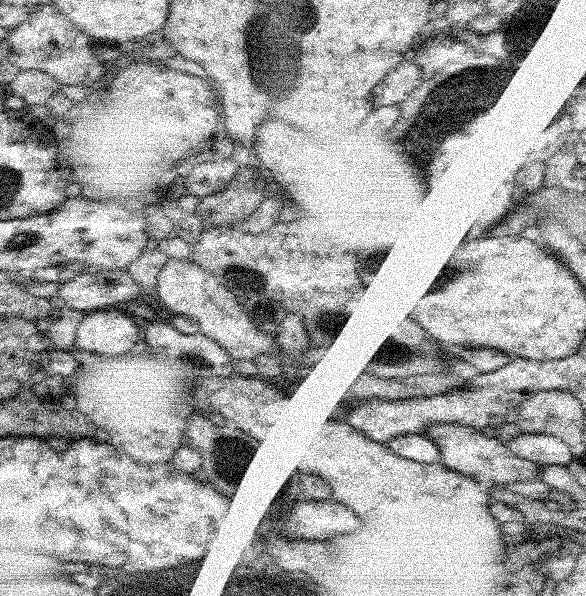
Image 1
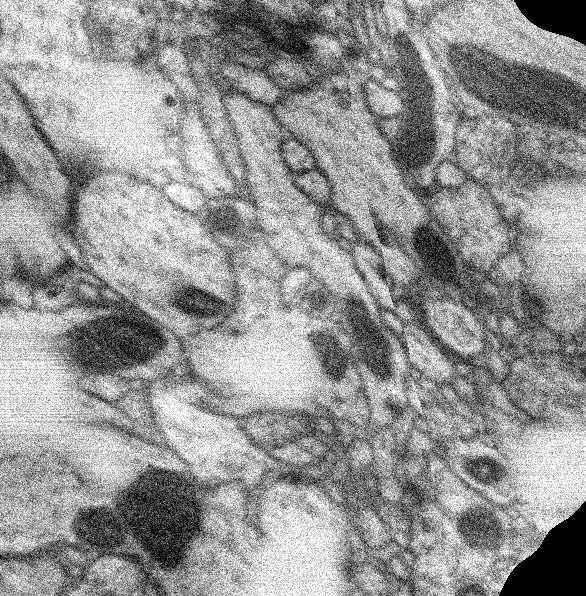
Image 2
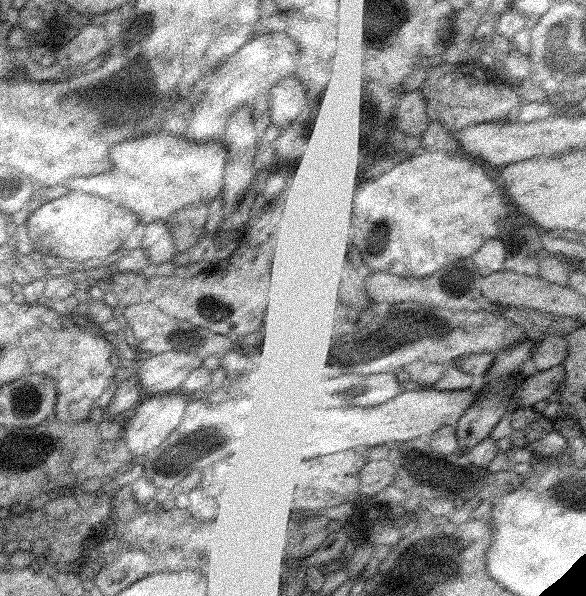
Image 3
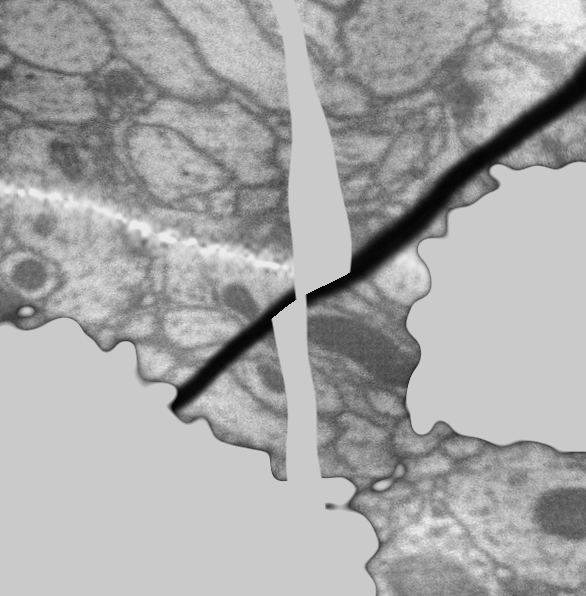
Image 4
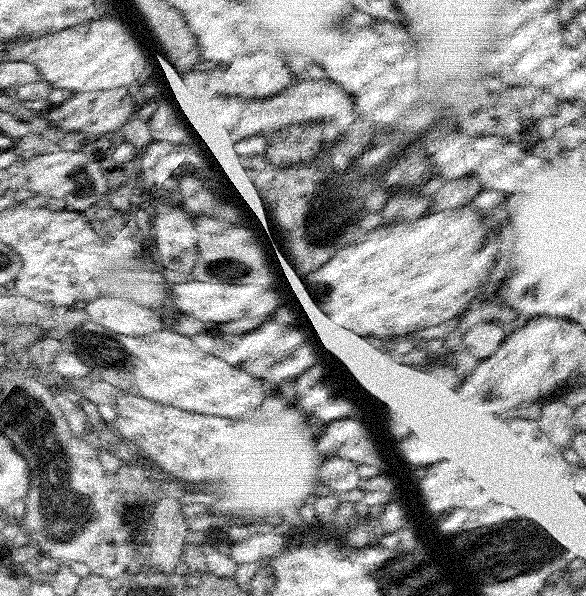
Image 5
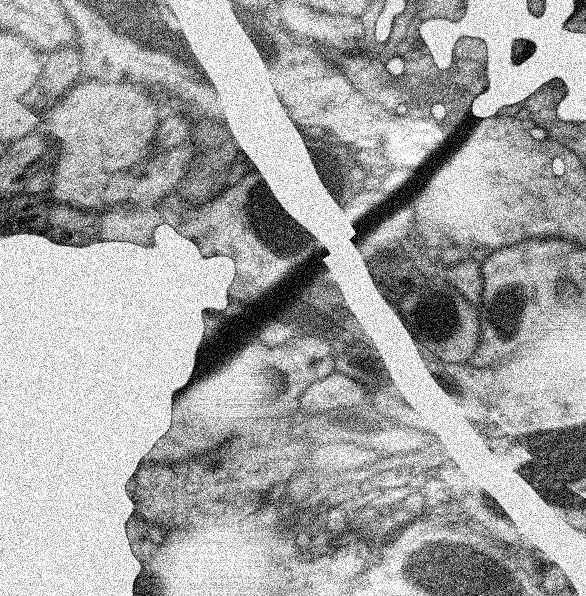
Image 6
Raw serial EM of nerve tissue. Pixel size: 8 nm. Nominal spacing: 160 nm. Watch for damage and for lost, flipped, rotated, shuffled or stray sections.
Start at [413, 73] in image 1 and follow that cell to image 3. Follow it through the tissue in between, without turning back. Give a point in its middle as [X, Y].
[247, 76]

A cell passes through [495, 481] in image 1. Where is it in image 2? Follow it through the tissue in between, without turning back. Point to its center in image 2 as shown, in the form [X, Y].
[294, 225]

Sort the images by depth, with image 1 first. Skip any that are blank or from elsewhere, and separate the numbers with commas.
1, 2, 3, 4, 5, 6

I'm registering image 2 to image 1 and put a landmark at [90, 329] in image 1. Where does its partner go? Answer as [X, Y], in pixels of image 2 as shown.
[465, 337]

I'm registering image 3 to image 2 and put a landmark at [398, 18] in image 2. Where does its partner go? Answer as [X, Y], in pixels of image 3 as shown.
[537, 487]

